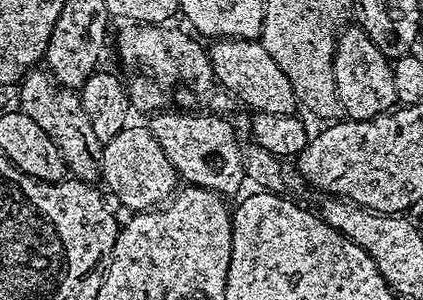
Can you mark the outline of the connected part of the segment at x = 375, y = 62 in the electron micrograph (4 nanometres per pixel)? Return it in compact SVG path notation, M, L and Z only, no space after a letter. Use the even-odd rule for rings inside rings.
M357 25L341 32L334 56L334 76L337 77L340 107L352 119L374 119L384 115L398 103L396 85L392 85L392 63L372 45L372 41Z

